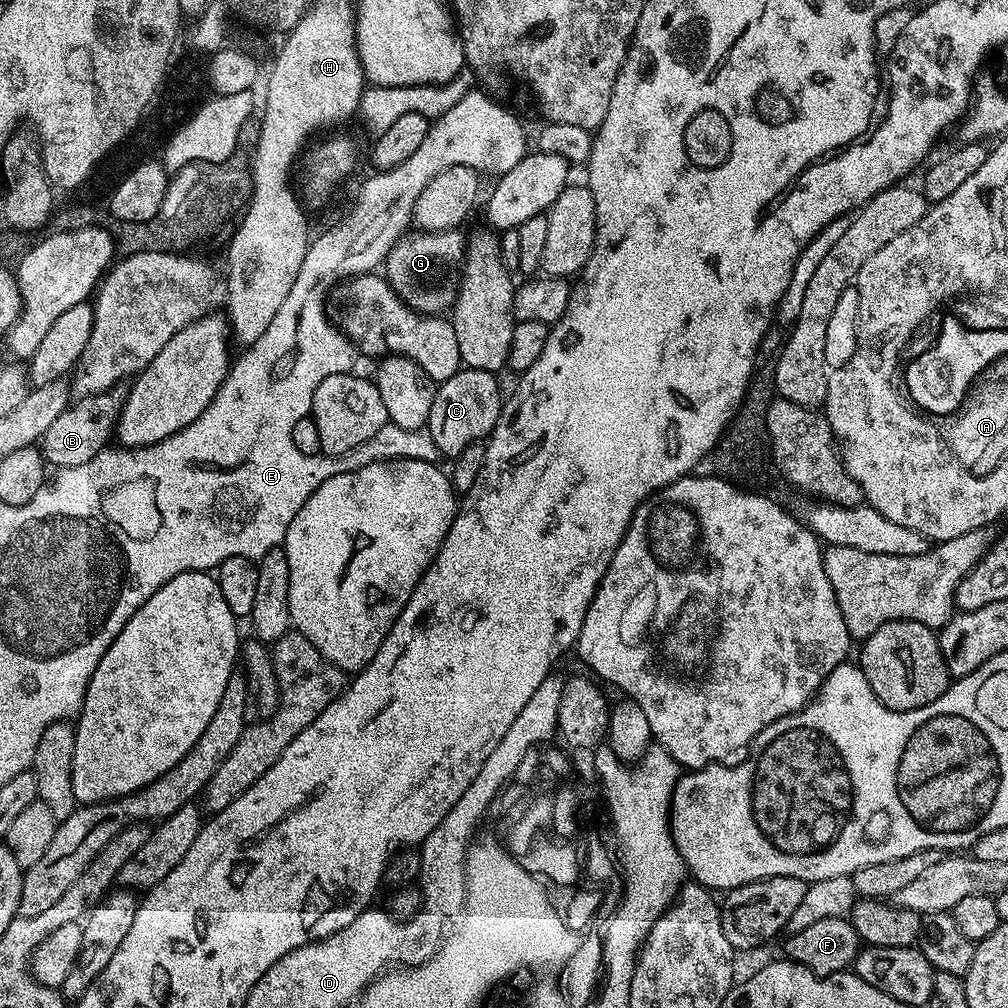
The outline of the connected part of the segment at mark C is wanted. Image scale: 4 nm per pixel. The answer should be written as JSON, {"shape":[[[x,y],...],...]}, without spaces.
{"shape":[[[461,367],[460,371],[454,374],[454,378],[439,381],[434,394],[434,406],[430,406],[430,418],[426,430],[434,438],[434,446],[438,446],[441,457],[458,457],[462,454],[462,450],[466,450],[466,446],[487,441],[488,437],[492,435],[494,426],[500,417],[502,403],[502,392],[500,396],[500,384],[496,379],[498,379],[497,373]]]}

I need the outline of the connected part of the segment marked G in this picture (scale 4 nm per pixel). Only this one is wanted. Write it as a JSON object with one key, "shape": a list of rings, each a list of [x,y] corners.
{"shape":[[[420,230],[417,233],[417,236],[405,235],[390,250],[386,261],[386,269],[388,268],[386,279],[400,299],[415,312],[425,316],[439,316],[447,313],[456,302],[454,273],[461,267],[464,258],[466,236],[460,230],[450,232]]]}

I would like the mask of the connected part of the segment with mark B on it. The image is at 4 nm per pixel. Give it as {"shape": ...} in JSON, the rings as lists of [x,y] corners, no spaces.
{"shape":[[[117,386],[93,396],[79,397],[71,403],[67,410],[58,414],[58,418],[54,418],[50,430],[46,430],[44,437],[38,441],[40,453],[44,455],[45,461],[51,467],[53,464],[53,469],[56,470],[73,468],[83,466],[84,463],[90,462],[90,458],[105,451],[116,431],[116,419],[120,417],[125,395],[125,389]]]}

